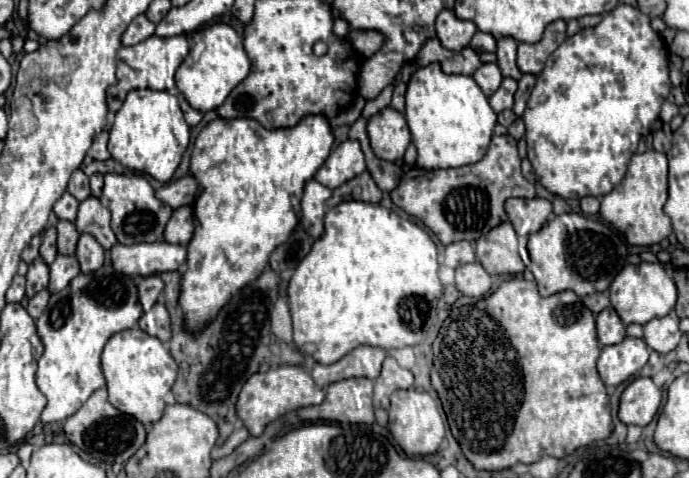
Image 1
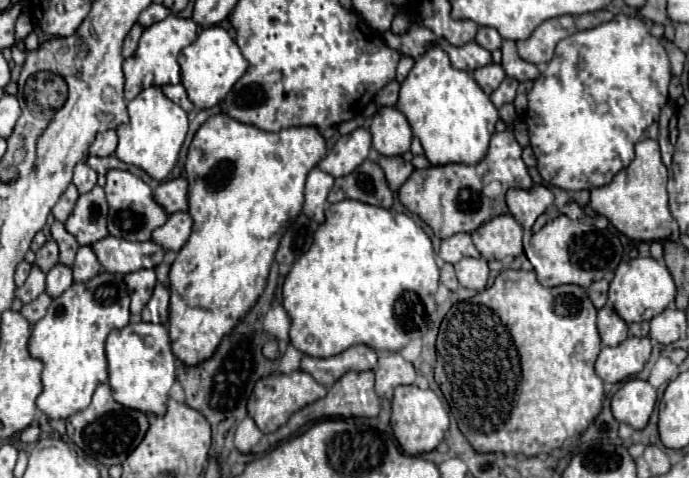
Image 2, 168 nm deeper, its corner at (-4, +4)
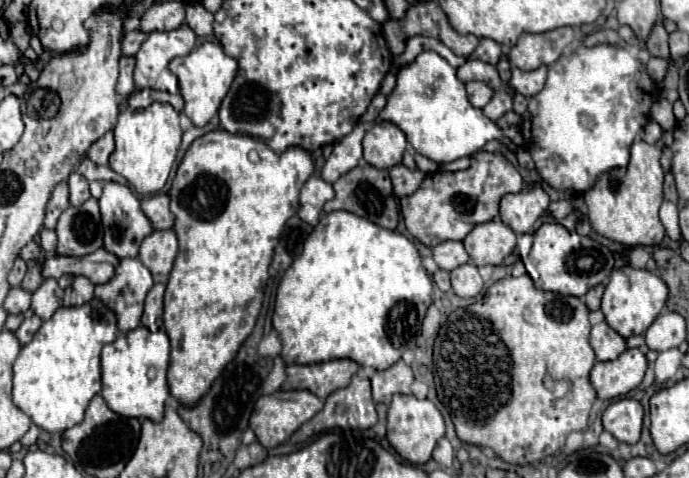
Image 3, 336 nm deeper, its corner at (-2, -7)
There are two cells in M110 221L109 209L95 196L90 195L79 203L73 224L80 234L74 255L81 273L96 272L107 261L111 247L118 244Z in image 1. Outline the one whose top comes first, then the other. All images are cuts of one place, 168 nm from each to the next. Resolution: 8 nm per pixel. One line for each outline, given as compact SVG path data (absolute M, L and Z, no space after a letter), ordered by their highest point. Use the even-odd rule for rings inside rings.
M89 196L79 203L77 218L73 224L78 234L89 234L99 242L100 247L109 253L118 244L110 225L111 213L95 196Z
M89 234L79 235L74 255L83 274L96 272L108 259L107 251Z

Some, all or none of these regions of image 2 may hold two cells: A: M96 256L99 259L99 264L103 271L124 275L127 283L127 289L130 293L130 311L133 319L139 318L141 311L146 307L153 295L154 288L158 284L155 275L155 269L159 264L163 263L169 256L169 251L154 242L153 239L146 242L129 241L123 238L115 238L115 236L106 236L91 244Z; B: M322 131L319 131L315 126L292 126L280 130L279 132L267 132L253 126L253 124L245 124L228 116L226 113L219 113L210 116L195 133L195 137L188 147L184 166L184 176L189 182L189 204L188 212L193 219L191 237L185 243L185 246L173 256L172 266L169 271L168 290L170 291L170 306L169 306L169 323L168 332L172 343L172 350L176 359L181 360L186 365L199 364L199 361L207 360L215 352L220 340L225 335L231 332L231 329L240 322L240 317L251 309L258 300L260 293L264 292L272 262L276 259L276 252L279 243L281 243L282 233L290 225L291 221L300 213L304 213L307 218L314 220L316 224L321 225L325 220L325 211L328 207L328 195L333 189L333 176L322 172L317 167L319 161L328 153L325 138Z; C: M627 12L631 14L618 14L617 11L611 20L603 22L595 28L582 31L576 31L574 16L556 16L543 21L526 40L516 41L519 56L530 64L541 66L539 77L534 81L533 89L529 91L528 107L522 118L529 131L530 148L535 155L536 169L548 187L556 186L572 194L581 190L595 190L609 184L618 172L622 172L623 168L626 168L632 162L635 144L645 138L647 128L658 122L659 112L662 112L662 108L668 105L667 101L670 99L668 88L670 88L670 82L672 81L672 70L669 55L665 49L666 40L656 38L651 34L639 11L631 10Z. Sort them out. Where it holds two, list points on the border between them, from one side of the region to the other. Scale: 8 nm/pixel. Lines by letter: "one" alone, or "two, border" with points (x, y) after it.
A: two, border (153, 269), (141, 268), (124, 275)
B: two, border (316, 167), (305, 178), (303, 203), (301, 206), (302, 212)
C: two, border (576, 31), (562, 39), (555, 46), (553, 56), (541, 66)

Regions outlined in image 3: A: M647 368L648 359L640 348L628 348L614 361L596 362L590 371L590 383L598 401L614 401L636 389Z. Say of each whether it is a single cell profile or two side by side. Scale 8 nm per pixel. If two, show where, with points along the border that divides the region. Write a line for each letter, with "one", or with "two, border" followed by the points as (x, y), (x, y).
A: one

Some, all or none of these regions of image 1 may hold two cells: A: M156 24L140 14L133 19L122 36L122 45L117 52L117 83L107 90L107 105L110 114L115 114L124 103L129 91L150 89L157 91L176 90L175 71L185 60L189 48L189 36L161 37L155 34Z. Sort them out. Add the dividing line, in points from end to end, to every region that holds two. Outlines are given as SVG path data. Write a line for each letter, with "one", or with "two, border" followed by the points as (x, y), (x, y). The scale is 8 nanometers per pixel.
A: two, border (154, 34), (137, 43), (122, 45)

